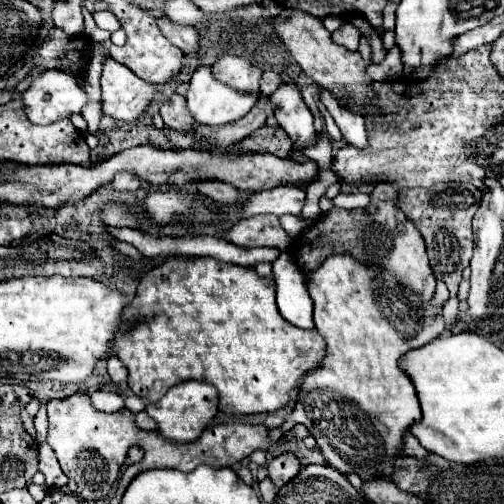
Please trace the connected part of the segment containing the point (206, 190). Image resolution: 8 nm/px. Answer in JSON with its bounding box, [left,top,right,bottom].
[197,181,239,205]

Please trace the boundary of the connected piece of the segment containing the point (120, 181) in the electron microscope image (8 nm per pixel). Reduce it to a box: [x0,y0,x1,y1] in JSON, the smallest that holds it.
[113,171,141,191]

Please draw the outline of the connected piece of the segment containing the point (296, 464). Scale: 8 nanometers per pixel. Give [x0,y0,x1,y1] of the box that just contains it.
[267,453,301,487]

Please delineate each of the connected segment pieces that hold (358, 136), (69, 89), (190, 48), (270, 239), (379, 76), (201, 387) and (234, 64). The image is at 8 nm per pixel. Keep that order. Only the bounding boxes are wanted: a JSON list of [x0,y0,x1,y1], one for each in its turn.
[[321,91,367,149],[21,71,87,125],[157,17,199,55],[223,215,291,251],[367,45,402,81],[145,381,219,443],[211,53,261,93]]

